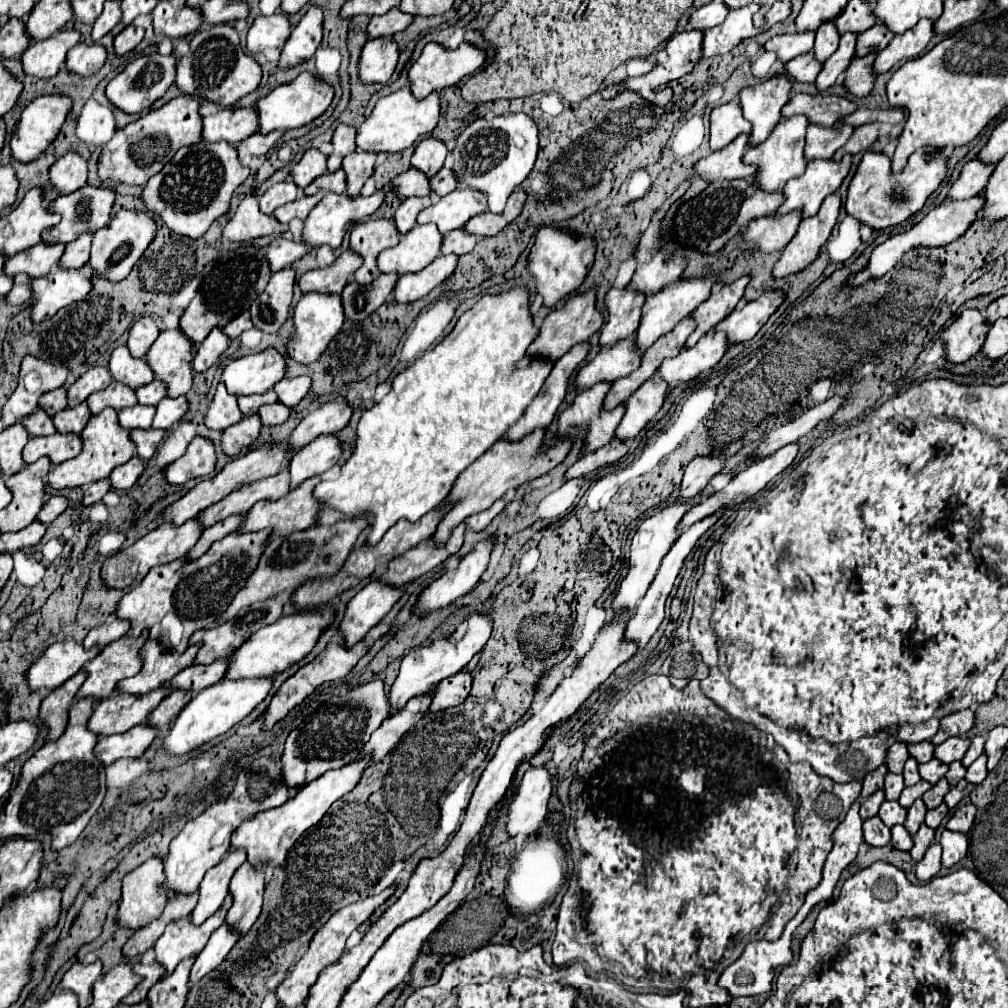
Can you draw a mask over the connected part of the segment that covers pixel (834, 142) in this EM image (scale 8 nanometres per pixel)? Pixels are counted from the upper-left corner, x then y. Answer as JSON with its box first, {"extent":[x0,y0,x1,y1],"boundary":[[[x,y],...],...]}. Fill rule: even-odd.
{"extent":[805,125,853,161],"boundary":[[[809,125],[807,127],[807,141],[805,141],[805,159],[807,161],[831,159],[833,153],[847,143],[851,133],[853,133],[853,129],[847,125],[843,125],[841,129]]]}

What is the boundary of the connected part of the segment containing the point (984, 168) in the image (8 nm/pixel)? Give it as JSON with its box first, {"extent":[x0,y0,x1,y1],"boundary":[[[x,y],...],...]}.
{"extent":[947,159,993,201],"boundary":[[[971,159],[969,163],[965,163],[957,181],[951,185],[947,197],[961,201],[961,199],[971,199],[979,195],[987,185],[987,179],[991,177],[991,173],[993,173],[993,165],[985,165],[979,159]]]}

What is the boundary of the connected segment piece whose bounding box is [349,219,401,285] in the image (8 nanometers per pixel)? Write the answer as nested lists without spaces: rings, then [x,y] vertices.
[[[369,219],[365,223],[359,223],[353,231],[351,231],[351,239],[349,239],[349,247],[363,255],[363,265],[355,271],[355,281],[357,283],[371,283],[377,275],[377,255],[399,243],[399,231],[395,227],[395,223],[391,219]]]

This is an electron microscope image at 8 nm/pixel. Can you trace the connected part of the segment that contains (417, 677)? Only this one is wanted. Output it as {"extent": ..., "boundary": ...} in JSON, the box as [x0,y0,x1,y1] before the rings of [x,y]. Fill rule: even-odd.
{"extent":[389,613,491,711],"boundary":[[[473,613],[471,617],[467,617],[449,639],[439,639],[429,647],[417,647],[413,649],[409,655],[403,657],[401,661],[401,671],[399,677],[395,679],[391,691],[389,691],[389,705],[393,711],[405,707],[405,703],[417,695],[425,695],[431,689],[435,689],[443,679],[459,673],[471,659],[475,653],[479,653],[483,649],[483,645],[487,643],[491,635],[491,617],[483,615],[483,613]]]}

